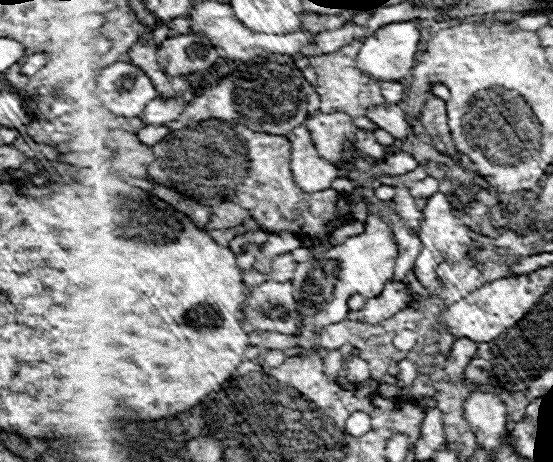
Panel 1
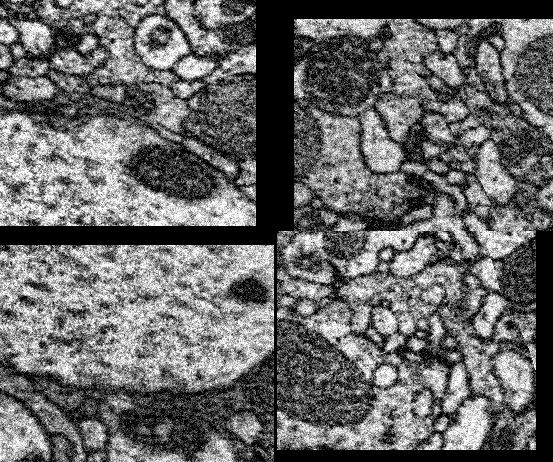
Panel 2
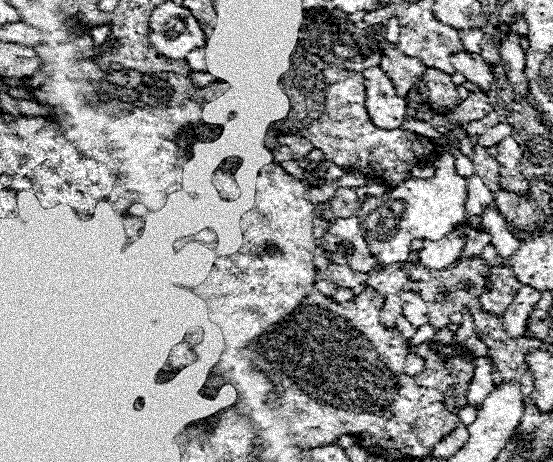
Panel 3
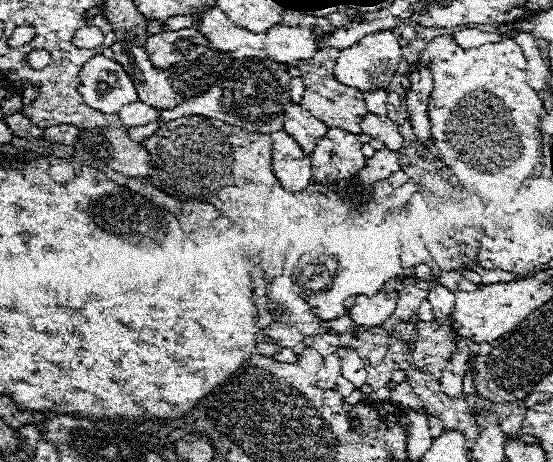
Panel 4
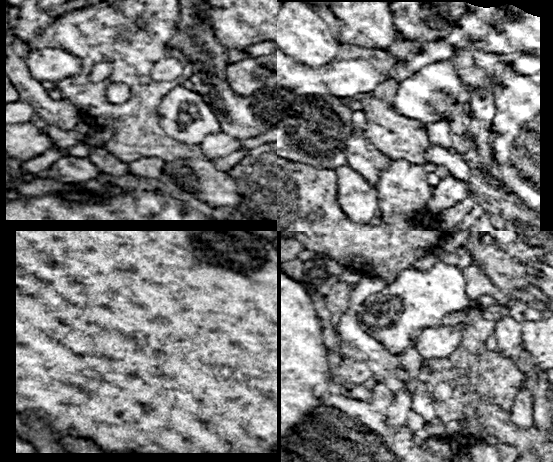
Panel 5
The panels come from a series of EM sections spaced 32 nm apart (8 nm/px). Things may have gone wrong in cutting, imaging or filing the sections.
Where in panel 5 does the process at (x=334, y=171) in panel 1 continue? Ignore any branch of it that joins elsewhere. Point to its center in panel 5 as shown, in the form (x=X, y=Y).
(x=357, y=199)

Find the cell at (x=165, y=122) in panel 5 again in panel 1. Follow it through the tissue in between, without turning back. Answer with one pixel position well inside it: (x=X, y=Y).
(x=127, y=88)

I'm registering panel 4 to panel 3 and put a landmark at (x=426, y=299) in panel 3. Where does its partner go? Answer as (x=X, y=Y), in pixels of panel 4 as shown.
(x=365, y=356)

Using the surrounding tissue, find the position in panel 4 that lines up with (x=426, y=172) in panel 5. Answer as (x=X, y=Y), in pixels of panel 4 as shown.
(x=361, y=141)

